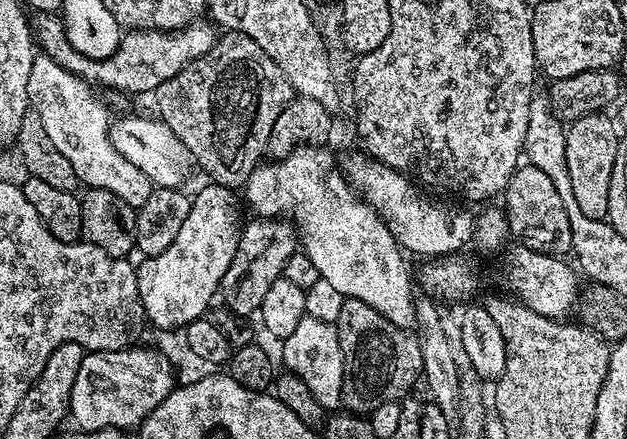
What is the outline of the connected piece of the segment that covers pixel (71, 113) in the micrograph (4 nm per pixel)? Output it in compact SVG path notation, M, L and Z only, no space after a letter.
M37 54L34 65L30 65L30 85L26 85L26 93L31 110L42 117L42 125L46 125L50 141L54 141L62 157L74 165L74 173L81 184L85 188L110 189L110 193L118 193L122 201L139 209L150 197L154 184L150 177L146 177L146 173L142 173L142 169L130 165L130 161L126 161L126 157L114 149L108 111L103 101L91 95L87 89L85 80L64 71L62 65L58 65L58 61L48 55Z

